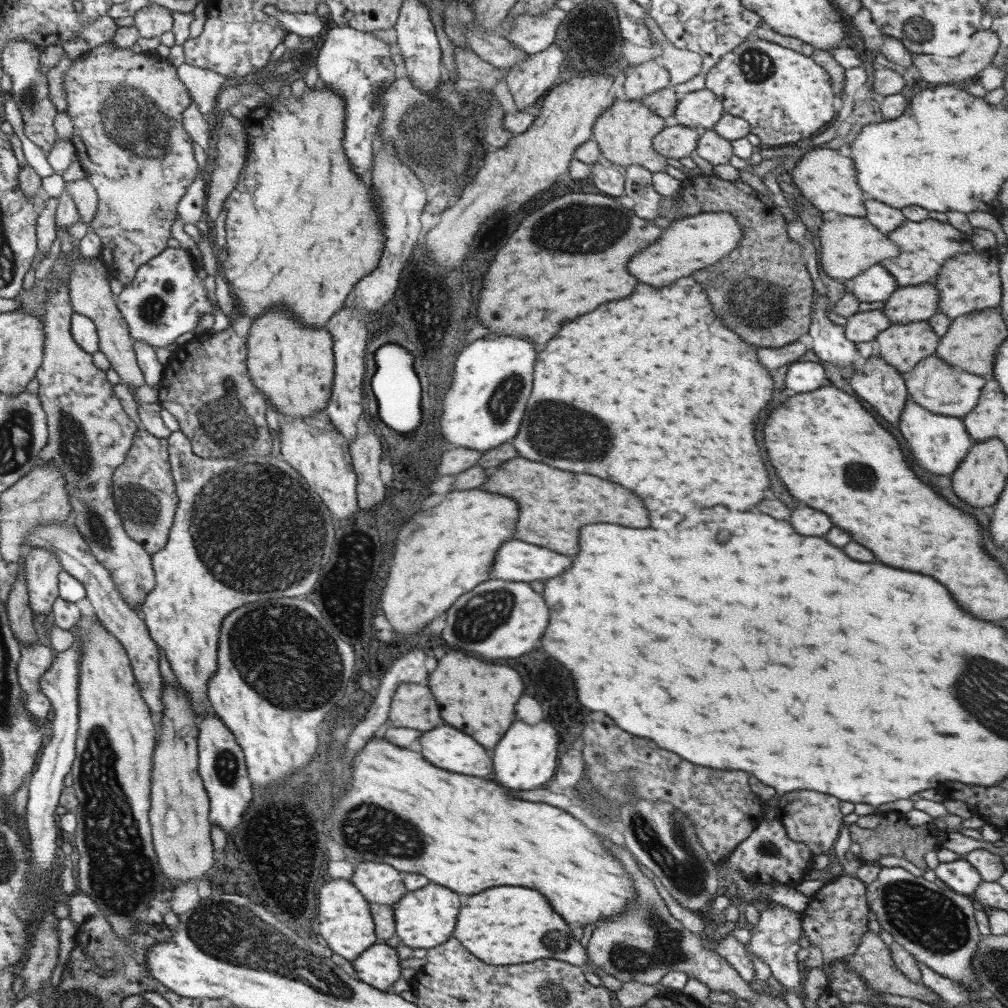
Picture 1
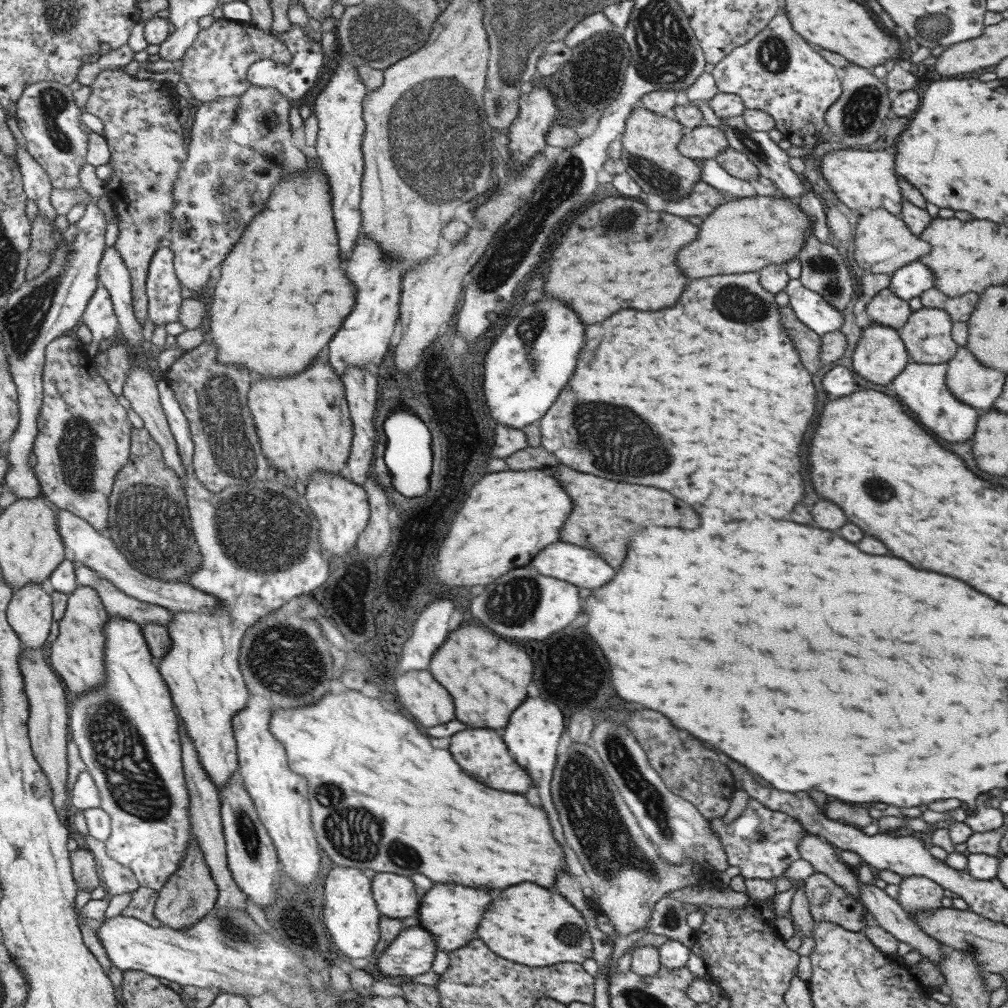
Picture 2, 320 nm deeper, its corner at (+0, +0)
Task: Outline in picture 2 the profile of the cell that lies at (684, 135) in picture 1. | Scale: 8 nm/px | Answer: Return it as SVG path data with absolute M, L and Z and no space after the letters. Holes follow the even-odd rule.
M705 123L695 129L685 130L681 141L677 143L677 152L691 160L713 159L727 148L725 134L720 129L712 128Z

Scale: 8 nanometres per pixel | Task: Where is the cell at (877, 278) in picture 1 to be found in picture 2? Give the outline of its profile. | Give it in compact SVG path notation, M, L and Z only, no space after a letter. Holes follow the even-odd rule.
M914 261L892 272L886 288L901 300L908 301L933 286L934 276L930 268Z

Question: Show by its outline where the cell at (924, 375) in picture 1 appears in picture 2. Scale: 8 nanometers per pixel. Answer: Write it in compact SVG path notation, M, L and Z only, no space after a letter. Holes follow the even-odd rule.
M958 347L946 363L945 384L949 392L974 409L991 409L1007 374L982 365L965 347Z

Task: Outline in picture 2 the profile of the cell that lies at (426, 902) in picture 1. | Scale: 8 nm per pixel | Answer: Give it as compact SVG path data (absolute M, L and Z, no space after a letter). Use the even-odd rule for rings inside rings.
M433 883L432 888L421 898L418 906L418 924L421 925L434 940L438 950L445 953L467 944L476 934L475 928L481 920L489 904L487 888L469 888L461 884Z

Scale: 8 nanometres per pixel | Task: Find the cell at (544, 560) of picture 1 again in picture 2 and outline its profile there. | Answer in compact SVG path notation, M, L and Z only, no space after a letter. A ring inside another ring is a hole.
M563 542L549 544L534 556L529 564L540 575L550 576L587 590L599 588L615 576L615 570L605 564L595 552Z

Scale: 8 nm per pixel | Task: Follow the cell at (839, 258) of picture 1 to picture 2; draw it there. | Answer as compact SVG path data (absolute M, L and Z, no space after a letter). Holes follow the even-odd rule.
M885 209L862 211L849 244L855 263L865 272L873 274L891 274L905 264L921 259L930 249L929 244L914 235L899 216Z

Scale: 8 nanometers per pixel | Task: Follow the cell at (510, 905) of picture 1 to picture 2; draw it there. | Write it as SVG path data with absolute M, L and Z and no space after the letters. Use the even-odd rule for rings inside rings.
M529 882L501 890L485 910L476 934L497 956L528 967L551 966L561 962L581 964L586 958L592 958L592 944L581 913L572 904L567 904L559 894Z

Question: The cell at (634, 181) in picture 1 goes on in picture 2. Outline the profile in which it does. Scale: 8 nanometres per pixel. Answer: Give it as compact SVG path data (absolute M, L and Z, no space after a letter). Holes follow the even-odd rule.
M697 182L693 185L691 193L687 197L675 202L674 200L665 201L667 209L665 213L677 215L680 217L699 216L704 218L710 212L713 212L717 205L723 203L725 198L723 194L719 196L715 188L709 187L705 182Z

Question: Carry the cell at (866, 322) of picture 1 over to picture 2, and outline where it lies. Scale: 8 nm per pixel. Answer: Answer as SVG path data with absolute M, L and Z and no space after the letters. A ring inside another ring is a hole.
M887 288L876 292L865 307L870 323L877 323L894 329L905 324L912 312L906 300L901 300Z

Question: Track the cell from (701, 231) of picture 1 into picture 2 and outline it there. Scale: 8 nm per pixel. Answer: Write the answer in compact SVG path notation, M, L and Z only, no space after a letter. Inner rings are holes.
M751 196L724 201L702 218L697 238L677 252L677 266L687 278L741 274L764 266L786 264L795 257L810 234L811 220L785 197Z

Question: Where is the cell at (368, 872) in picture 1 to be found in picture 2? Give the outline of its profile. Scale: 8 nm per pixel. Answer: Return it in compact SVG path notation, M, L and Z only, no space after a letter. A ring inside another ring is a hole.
M376 872L370 885L379 914L400 920L417 914L421 898L415 893L410 877Z

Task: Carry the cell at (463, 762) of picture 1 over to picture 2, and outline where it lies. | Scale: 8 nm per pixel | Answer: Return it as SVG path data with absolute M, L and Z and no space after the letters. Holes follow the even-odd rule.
M467 728L450 736L449 752L461 770L467 770L469 776L481 780L481 784L505 792L524 794L527 788L534 786L528 774L509 755L503 744L502 736L490 728Z

